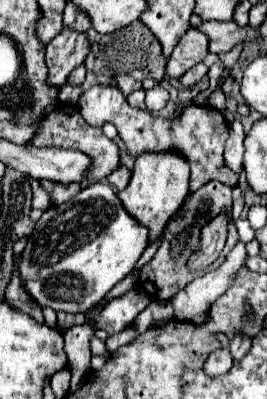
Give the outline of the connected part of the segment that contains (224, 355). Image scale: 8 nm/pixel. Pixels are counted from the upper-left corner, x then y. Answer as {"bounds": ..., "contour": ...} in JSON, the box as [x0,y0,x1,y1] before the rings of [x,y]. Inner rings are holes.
{"bounds":[203,348,233,378],"contour":[[[221,348],[221,350],[215,350],[215,352],[207,358],[207,362],[205,362],[205,366],[203,366],[203,372],[205,372],[209,378],[217,378],[217,376],[227,374],[231,368],[233,368],[233,358],[231,358],[229,350]]]}

